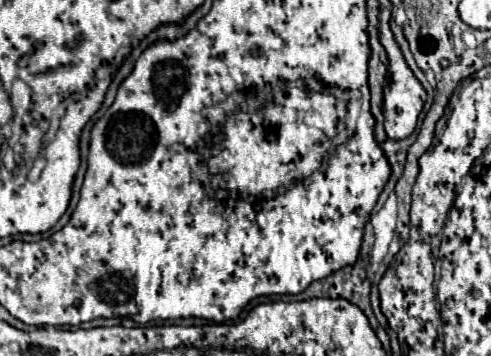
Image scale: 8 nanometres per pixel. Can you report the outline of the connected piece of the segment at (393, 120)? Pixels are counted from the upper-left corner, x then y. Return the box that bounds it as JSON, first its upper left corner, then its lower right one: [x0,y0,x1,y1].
[379,8,425,140]

